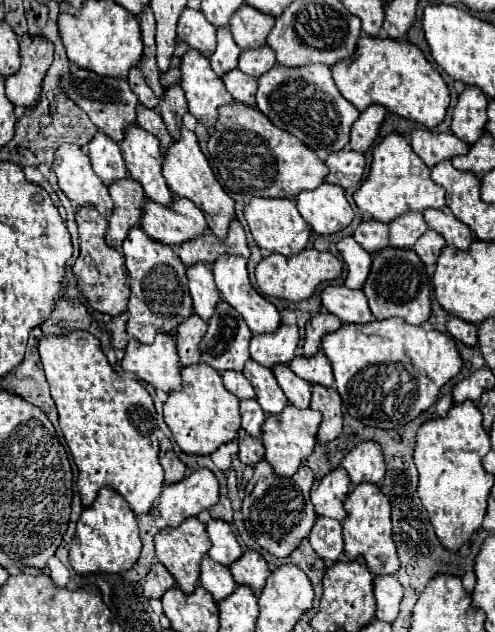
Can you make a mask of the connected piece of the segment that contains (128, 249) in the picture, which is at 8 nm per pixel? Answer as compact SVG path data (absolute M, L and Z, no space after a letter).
M133 227L129 231L123 245L123 255L125 255L125 267L131 287L129 321L127 321L129 337L141 343L153 343L157 333L169 333L175 337L177 325L181 325L181 321L193 315L185 265L171 247L151 241L141 227Z

